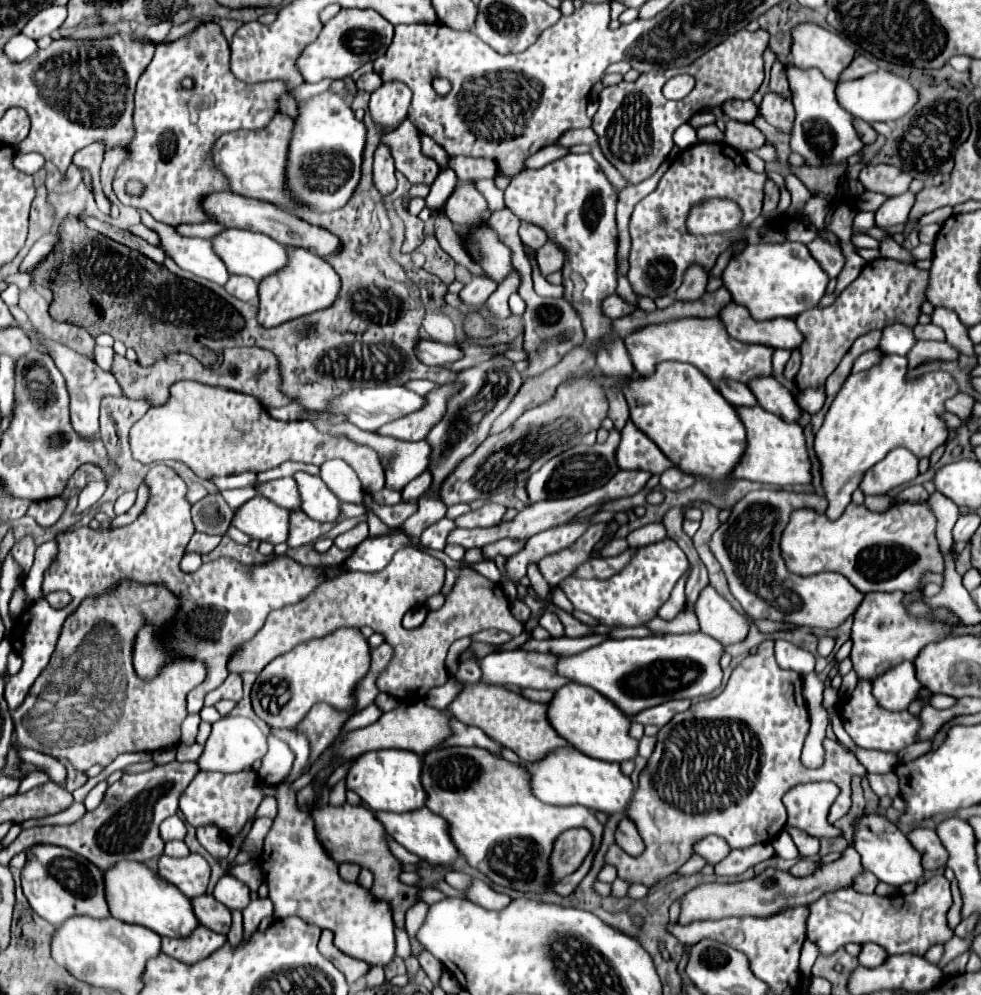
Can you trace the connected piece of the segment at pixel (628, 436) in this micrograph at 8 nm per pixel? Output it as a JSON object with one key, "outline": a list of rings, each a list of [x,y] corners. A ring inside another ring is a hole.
{"outline":[[[632,422],[624,426],[622,442],[616,452],[618,466],[624,470],[646,470],[650,474],[662,474],[670,468],[676,468],[674,462],[670,462],[660,448],[644,434],[640,432]]]}

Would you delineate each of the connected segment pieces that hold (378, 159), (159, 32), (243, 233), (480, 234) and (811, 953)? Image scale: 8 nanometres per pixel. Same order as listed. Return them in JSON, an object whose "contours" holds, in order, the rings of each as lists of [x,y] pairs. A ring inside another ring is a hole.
{"contours":[[[[378,146],[374,154],[374,186],[382,196],[388,196],[396,188],[394,160],[392,160],[390,148],[386,146]]],[[[166,20],[166,22],[160,22],[160,24],[156,24],[156,26],[148,26],[148,28],[144,28],[144,30],[140,32],[140,36],[148,38],[148,40],[162,42],[162,40],[168,36],[170,26],[172,26],[172,22],[170,22],[170,20]]],[[[236,228],[222,230],[218,236],[214,236],[212,250],[220,256],[220,260],[226,264],[230,274],[250,276],[256,282],[260,282],[268,274],[274,274],[276,270],[280,270],[288,260],[286,246],[278,244],[276,240],[268,238],[266,234],[258,234],[258,232],[250,232],[250,230],[236,230]]],[[[486,224],[474,230],[468,230],[464,240],[472,258],[478,264],[482,264],[482,268],[490,278],[500,282],[510,272],[512,268],[510,250],[498,240],[498,236]]],[[[806,940],[804,946],[802,946],[802,956],[800,956],[800,972],[802,972],[802,976],[810,976],[810,968],[812,968],[816,958],[818,958],[818,946],[814,942]]]]}

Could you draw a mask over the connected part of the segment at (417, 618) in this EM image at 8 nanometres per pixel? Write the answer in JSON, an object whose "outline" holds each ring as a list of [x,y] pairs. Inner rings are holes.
{"outline":[[[426,606],[416,608],[416,610],[410,610],[410,612],[404,616],[404,626],[406,626],[406,628],[416,628],[416,626],[420,626],[420,624],[424,622],[426,614],[428,614],[428,608],[426,608]]]}

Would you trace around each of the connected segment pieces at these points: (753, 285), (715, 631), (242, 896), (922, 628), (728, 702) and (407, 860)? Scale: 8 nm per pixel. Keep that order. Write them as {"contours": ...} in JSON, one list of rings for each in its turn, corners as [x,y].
{"contours":[[[[764,242],[764,244],[748,244],[740,254],[732,256],[728,266],[722,272],[722,282],[732,294],[736,304],[748,308],[754,320],[772,320],[774,318],[788,318],[798,316],[804,310],[816,308],[818,300],[824,296],[828,286],[828,276],[818,266],[818,262],[810,256],[808,248],[800,242]]],[[[710,584],[700,592],[696,600],[696,616],[700,630],[720,640],[724,646],[742,642],[750,630],[746,616],[736,612],[732,604],[722,598]]],[[[224,874],[214,888],[214,898],[230,910],[244,910],[250,902],[250,890],[232,874]]],[[[882,592],[866,594],[864,602],[860,604],[854,616],[854,626],[852,626],[852,642],[854,642],[850,654],[852,668],[858,680],[876,680],[896,664],[904,660],[914,660],[926,644],[942,640],[948,630],[950,626],[946,624],[910,616],[906,612],[906,606],[894,594],[882,594]]],[[[772,640],[762,642],[758,654],[746,656],[740,666],[734,668],[726,688],[718,696],[692,704],[686,712],[676,714],[672,722],[660,728],[656,748],[648,758],[646,768],[640,772],[640,786],[632,798],[632,804],[628,806],[630,820],[636,824],[644,840],[644,854],[628,858],[628,854],[618,846],[610,846],[604,862],[616,866],[618,878],[626,880],[628,884],[644,884],[646,888],[654,888],[660,880],[676,874],[678,868],[694,854],[694,844],[710,834],[722,836],[732,848],[748,848],[754,844],[772,842],[786,824],[786,810],[780,804],[782,796],[790,788],[806,782],[828,780],[840,788],[840,794],[828,814],[828,822],[834,824],[850,810],[850,778],[856,774],[864,776],[866,770],[850,750],[828,738],[824,740],[824,766],[818,770],[806,768],[800,762],[800,752],[808,728],[810,722],[806,700],[802,696],[802,676],[792,670],[782,670],[776,664]]],[[[388,836],[388,840],[390,840],[390,850],[392,850],[392,854],[394,854],[402,864],[420,864],[420,862],[422,862],[416,854],[404,850],[404,848],[402,848],[398,842],[394,842],[390,836]]]]}

